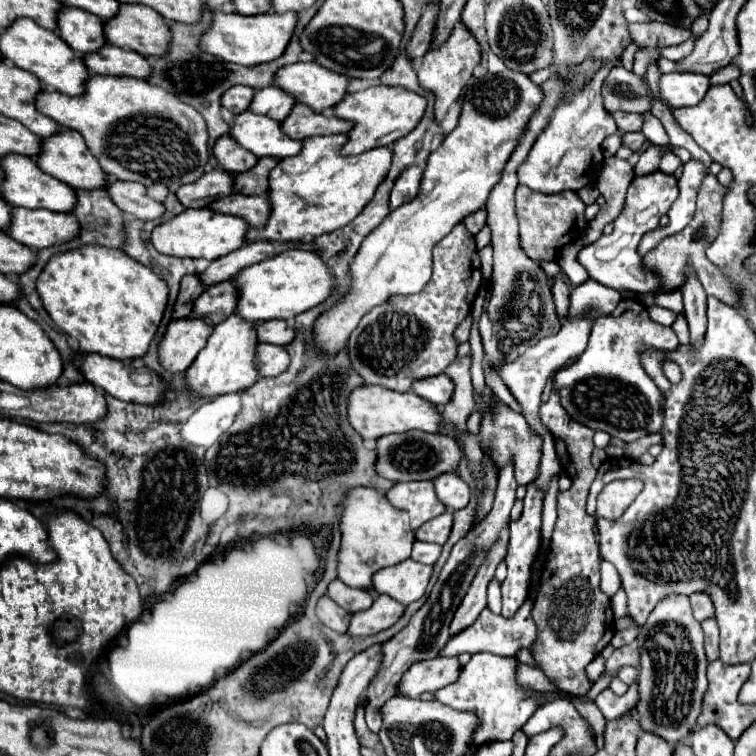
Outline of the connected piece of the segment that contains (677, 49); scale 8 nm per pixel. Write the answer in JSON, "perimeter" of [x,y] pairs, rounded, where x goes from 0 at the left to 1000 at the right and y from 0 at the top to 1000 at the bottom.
{"perimeter":[[[910,53],[905,58],[897,58],[890,61],[878,61],[873,66],[873,77],[884,77],[884,79],[902,79],[905,74],[910,74],[918,63],[918,53]]]}

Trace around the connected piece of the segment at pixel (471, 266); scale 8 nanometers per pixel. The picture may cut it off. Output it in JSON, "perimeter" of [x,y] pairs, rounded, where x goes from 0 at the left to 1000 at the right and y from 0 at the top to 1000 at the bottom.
{"perimeter":[[[608,294],[574,325],[574,360],[566,378],[545,392],[516,392],[513,399],[492,407],[463,442],[460,460],[471,492],[484,508],[540,519],[545,505],[585,495],[606,468],[601,434],[624,407],[638,376],[635,341],[627,312]]]}

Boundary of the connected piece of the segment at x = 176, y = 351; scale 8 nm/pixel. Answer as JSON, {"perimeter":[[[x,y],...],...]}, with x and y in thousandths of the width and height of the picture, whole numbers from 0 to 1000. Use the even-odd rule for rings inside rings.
{"perimeter":[[[238,421],[222,431],[212,455],[212,481],[225,492],[243,492],[259,476],[265,460],[280,442],[280,429],[270,421]]]}

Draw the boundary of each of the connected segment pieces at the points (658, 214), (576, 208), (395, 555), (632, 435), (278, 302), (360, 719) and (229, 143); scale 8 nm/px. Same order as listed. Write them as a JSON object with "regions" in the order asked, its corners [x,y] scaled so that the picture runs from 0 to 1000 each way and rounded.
{"regions":[[[[873,225],[868,226],[854,230],[854,233],[841,233],[836,238],[836,243],[831,246],[831,254],[828,254],[828,272],[812,294],[812,307],[807,312],[791,315],[786,323],[770,328],[770,333],[765,336],[765,344],[778,357],[780,368],[804,381],[836,384],[844,389],[881,386],[876,381],[873,365],[868,360],[857,357],[849,349],[849,339],[844,336],[844,323],[847,323],[849,312],[873,299],[873,288],[882,283],[889,267],[898,258],[894,235],[890,231],[878,230]]],[[[696,246],[683,249],[683,288],[688,296],[688,325],[690,331],[709,347],[728,347],[735,344],[735,336],[751,320],[759,320],[772,312],[775,307],[775,288],[772,288],[772,267],[765,262],[762,254],[738,254],[738,257],[714,257]]],[[[468,646],[466,651],[460,651],[460,661],[455,661],[452,669],[455,677],[450,688],[452,722],[447,730],[447,765],[463,778],[492,780],[495,757],[542,738],[545,720],[550,712],[542,701],[540,680],[534,675],[521,672],[511,661],[511,656],[505,656],[495,646]]],[[[823,397],[810,415],[788,423],[772,468],[754,487],[746,487],[733,497],[733,513],[741,516],[746,542],[767,561],[780,563],[783,569],[799,569],[810,579],[820,579],[823,585],[836,585],[854,574],[873,571],[878,558],[878,548],[876,548],[878,524],[873,521],[873,516],[857,500],[857,495],[847,481],[847,468],[852,458],[897,458],[897,447],[889,434],[873,431],[870,426],[860,423],[849,399]]],[[[378,331],[362,341],[347,344],[336,352],[323,354],[307,368],[315,378],[315,405],[312,413],[331,426],[352,423],[384,423],[421,402],[426,402],[442,384],[444,368],[429,344],[418,333],[405,331]]],[[[479,929],[471,937],[468,962],[478,987],[496,987],[501,981],[499,971],[489,968],[484,958],[481,931]]],[[[291,180],[283,190],[283,206],[288,212],[288,217],[310,230],[325,228],[328,222],[339,220],[341,206],[336,206],[333,201],[323,198],[315,188],[304,185],[304,180]]]]}

